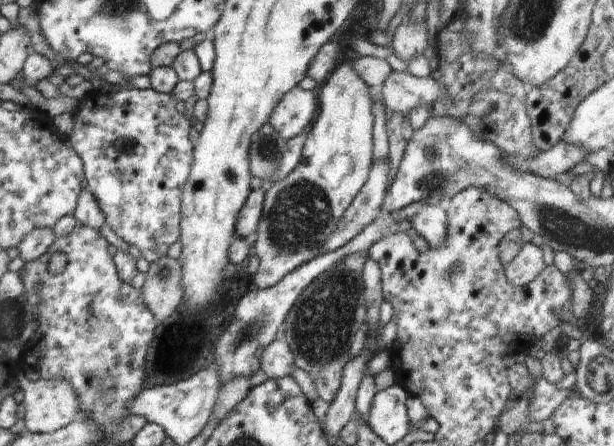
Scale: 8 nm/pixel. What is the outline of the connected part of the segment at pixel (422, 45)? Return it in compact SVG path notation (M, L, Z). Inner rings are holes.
M404 16L394 35L391 35L393 40L390 46L404 62L416 54L422 54L428 45L426 20L411 21L409 17Z

